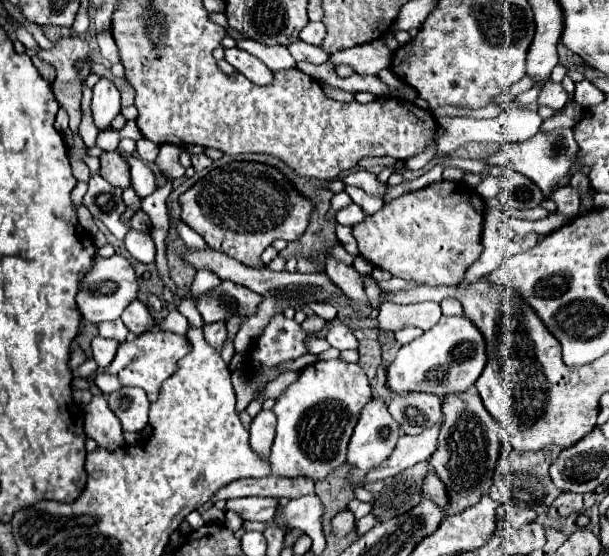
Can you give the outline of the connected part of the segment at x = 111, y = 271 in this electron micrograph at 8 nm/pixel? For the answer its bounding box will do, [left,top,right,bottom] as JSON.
[76,254,140,324]

